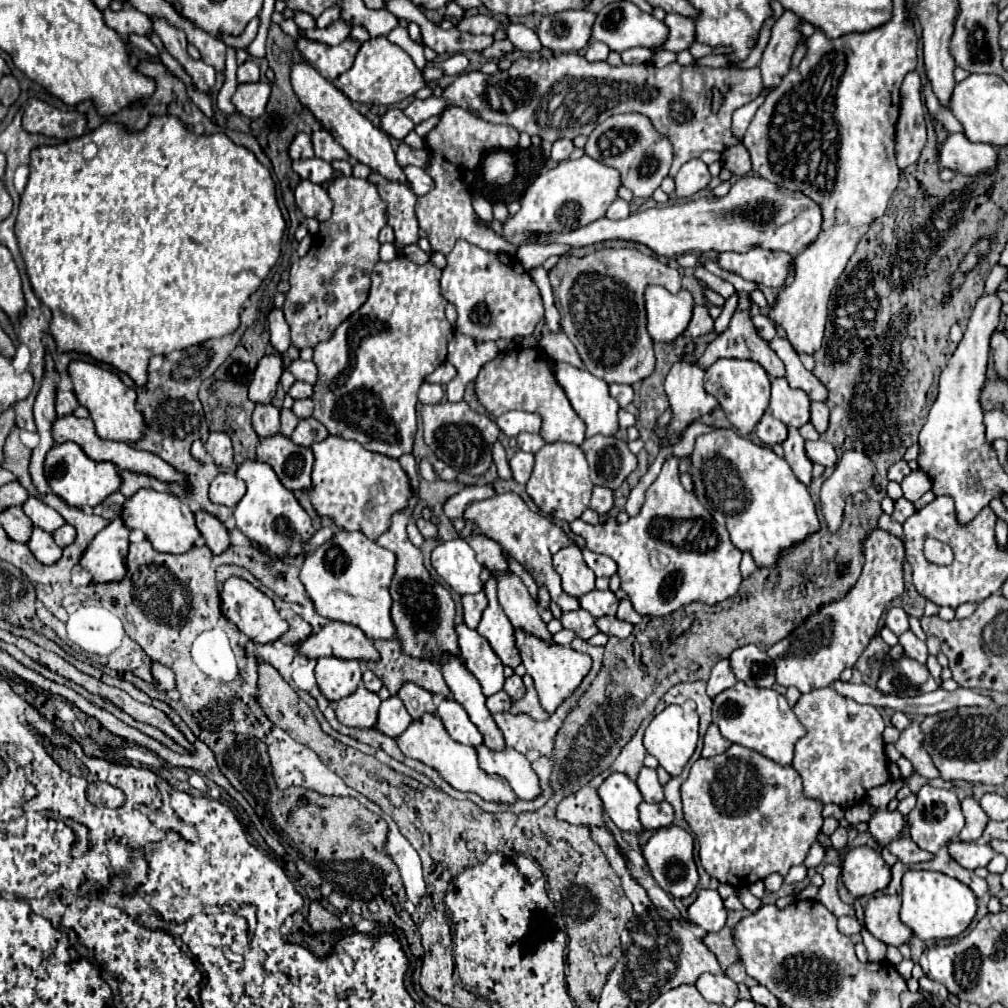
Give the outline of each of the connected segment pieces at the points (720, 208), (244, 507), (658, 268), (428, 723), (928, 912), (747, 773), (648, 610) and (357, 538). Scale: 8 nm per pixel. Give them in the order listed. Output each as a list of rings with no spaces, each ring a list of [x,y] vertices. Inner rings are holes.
[[[743,176],[723,198],[699,198],[687,204],[647,208],[623,220],[599,218],[567,234],[531,234],[529,244],[563,242],[573,250],[605,240],[627,240],[649,246],[657,256],[679,256],[685,252],[745,252],[759,244],[767,250],[783,250],[799,256],[821,232],[821,210],[801,192],[785,190],[759,176]]]
[[[245,460],[237,468],[237,478],[243,478],[247,484],[247,492],[239,500],[233,512],[237,528],[247,538],[253,538],[253,542],[261,542],[261,546],[269,546],[273,554],[301,554],[303,542],[315,534],[315,528],[311,526],[311,518],[301,508],[293,492],[279,482],[275,470],[265,462]]]
[[[605,248],[597,250],[585,258],[575,258],[575,256],[561,256],[557,266],[549,272],[549,280],[553,286],[555,294],[555,304],[561,312],[561,326],[563,332],[569,336],[569,340],[575,344],[579,356],[585,362],[585,368],[605,380],[607,384],[635,384],[639,380],[645,380],[653,368],[655,368],[655,354],[653,354],[653,340],[647,334],[647,322],[645,322],[645,300],[643,292],[645,286],[657,284],[657,286],[667,286],[669,292],[679,292],[681,290],[681,274],[667,266],[661,264],[653,256],[645,256],[635,248]]]
[[[425,714],[425,718],[421,718],[421,722],[413,722],[401,736],[397,736],[399,748],[407,758],[415,758],[431,768],[435,768],[441,778],[451,784],[455,790],[461,792],[475,792],[479,794],[483,800],[487,802],[503,802],[503,804],[513,804],[517,800],[517,796],[513,794],[509,782],[505,782],[505,778],[497,776],[497,774],[487,774],[485,770],[479,768],[479,760],[477,760],[477,750],[473,746],[463,746],[459,742],[455,742],[449,732],[445,730],[443,722],[439,720],[439,716],[433,714]]]
[[[907,870],[903,874],[901,890],[901,922],[913,930],[921,940],[937,938],[955,938],[959,936],[973,920],[977,912],[977,898],[969,886],[941,872],[927,870]]]
[[[733,744],[719,756],[699,758],[681,786],[681,796],[685,820],[693,836],[699,840],[699,858],[705,872],[735,888],[751,886],[757,880],[765,880],[773,872],[785,876],[791,866],[803,864],[823,826],[823,804],[803,796],[801,776],[793,766],[777,766],[773,760],[739,744]]]
[[[677,456],[665,460],[661,474],[647,488],[639,516],[625,524],[617,524],[615,518],[597,526],[581,518],[569,522],[571,532],[583,536],[591,552],[615,560],[621,590],[641,616],[667,616],[691,602],[713,606],[733,598],[741,586],[741,550],[733,546],[725,526],[713,520],[697,496],[681,486],[679,462]]]
[[[337,530],[331,540],[305,556],[301,566],[301,582],[315,604],[317,614],[353,624],[363,630],[369,640],[395,638],[393,622],[389,618],[389,582],[395,570],[395,554],[377,546],[361,532]]]

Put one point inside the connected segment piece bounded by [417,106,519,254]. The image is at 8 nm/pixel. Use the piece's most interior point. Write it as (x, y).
(456, 146)

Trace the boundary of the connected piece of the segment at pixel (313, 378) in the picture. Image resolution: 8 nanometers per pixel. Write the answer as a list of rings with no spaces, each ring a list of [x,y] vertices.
[[[299,358],[289,366],[289,372],[301,382],[307,382],[307,384],[317,382],[317,366],[313,362],[305,362],[305,360]]]

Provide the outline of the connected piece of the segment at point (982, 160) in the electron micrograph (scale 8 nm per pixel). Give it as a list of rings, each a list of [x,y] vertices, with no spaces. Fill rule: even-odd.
[[[949,134],[941,146],[939,162],[943,168],[965,176],[991,174],[997,166],[997,150],[991,144],[973,144],[965,134]]]

